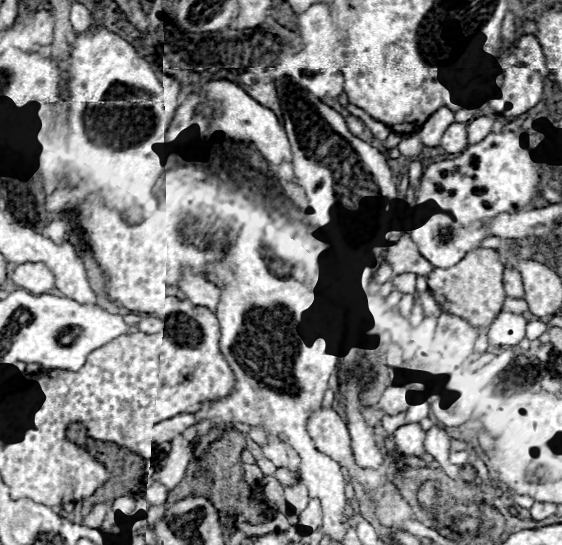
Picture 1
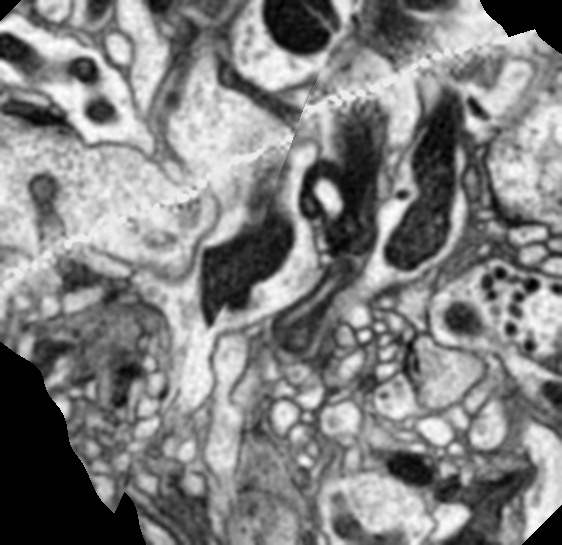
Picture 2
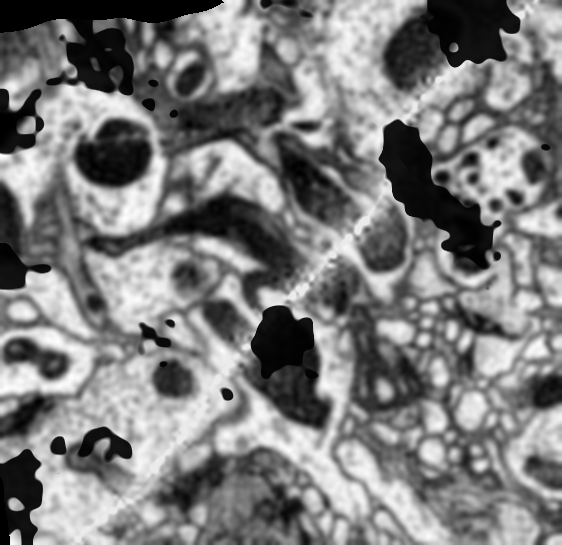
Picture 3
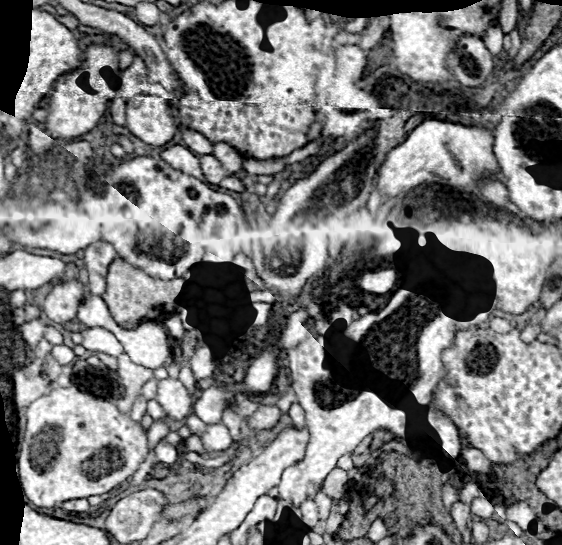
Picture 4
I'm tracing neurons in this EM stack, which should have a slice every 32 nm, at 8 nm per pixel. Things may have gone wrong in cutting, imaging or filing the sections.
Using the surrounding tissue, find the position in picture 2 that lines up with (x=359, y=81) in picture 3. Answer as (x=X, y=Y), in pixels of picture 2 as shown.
(x=543, y=148)

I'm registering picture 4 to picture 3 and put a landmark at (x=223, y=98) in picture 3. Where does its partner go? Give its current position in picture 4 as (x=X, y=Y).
(x=434, y=81)

